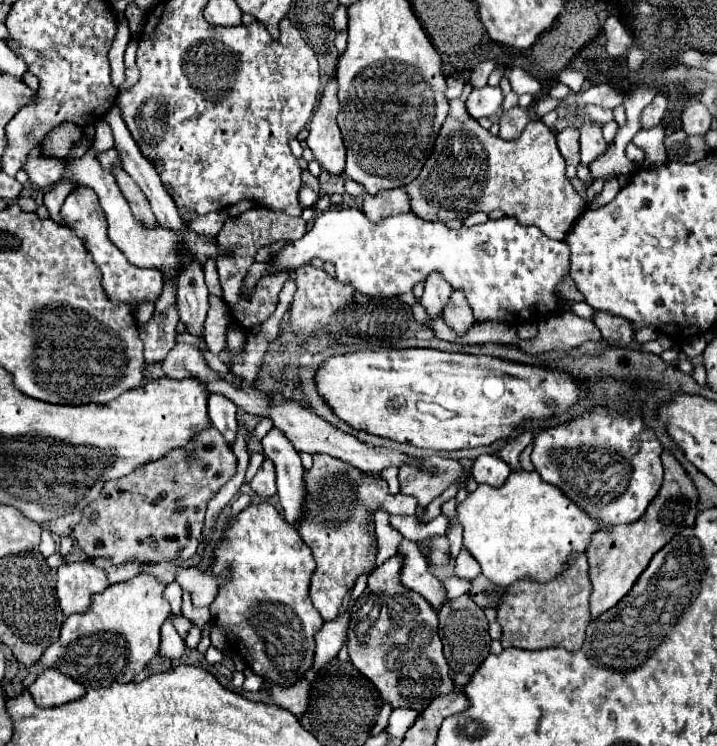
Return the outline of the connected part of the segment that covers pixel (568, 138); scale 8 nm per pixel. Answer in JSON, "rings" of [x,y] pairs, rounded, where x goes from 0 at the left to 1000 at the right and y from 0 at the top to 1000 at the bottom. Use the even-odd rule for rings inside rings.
{"rings":[[[789,170],[775,181],[778,200],[789,213],[789,235],[803,235],[809,221],[809,197],[806,197],[806,170]]]}

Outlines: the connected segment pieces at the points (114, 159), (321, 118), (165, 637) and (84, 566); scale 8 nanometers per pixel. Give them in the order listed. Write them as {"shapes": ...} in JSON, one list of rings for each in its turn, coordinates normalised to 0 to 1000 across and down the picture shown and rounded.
{"shapes":[[[[159,200],[142,202],[142,205],[137,205],[134,210],[137,210],[139,221],[142,221],[151,232],[159,232],[159,227],[162,227],[162,224],[170,224],[170,216],[167,216],[167,210],[165,210],[165,205],[162,205]]],[[[460,109],[455,114],[446,141],[432,162],[432,181],[430,181],[430,197],[438,205],[438,213],[449,221],[452,229],[460,235],[480,235],[483,221],[483,200],[477,192],[474,173],[469,168],[469,154],[474,146],[474,138],[469,133],[471,111]]],[[[229,832],[229,838],[226,838],[223,878],[232,883],[240,883],[240,886],[251,883],[257,878],[257,857],[245,849],[245,843],[237,832]]],[[[95,755],[81,760],[78,798],[89,824],[117,822],[126,814],[126,798],[151,787],[148,765],[128,755]]]]}

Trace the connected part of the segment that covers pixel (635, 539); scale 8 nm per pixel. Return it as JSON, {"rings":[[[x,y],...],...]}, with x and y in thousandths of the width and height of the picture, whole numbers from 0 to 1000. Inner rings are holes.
{"rings":[[[932,605],[923,607],[923,623],[926,623],[926,647],[918,658],[918,666],[912,666],[912,672],[904,677],[901,688],[884,704],[862,704],[848,712],[831,712],[817,736],[826,782],[823,795],[826,830],[837,827],[848,816],[854,816],[868,800],[873,800],[884,787],[887,776],[893,773],[893,768],[904,760],[912,741],[921,739],[954,706],[968,704],[974,661],[965,642]]]}

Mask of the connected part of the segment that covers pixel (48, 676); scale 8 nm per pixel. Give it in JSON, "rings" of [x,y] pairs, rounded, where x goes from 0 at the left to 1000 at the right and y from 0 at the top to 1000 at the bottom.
{"rings":[[[64,897],[42,921],[39,926],[45,929],[47,940],[56,948],[81,948],[81,945],[92,945],[98,940],[112,937],[120,924],[114,918],[109,918],[103,910],[89,908],[84,899],[78,897]]]}

